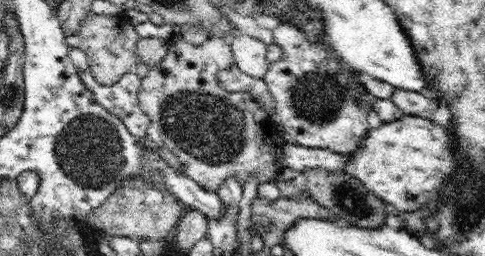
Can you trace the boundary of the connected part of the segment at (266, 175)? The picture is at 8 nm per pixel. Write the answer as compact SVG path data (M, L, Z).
M180 36L168 43L168 52L166 52L165 58L160 62L160 65L150 67L150 72L141 79L140 92L138 92L138 105L140 105L140 109L150 117L150 122L152 122L154 126L154 135L159 140L159 143L163 144L178 157L182 166L184 166L183 169L186 175L192 178L192 180L195 180L204 190L209 190L210 192L217 192L218 188L220 188L220 184L222 184L226 178L230 178L230 176L242 185L250 176L255 178L255 182L257 182L258 185L262 184L262 182L276 181L276 176L278 176L281 170L281 168L274 163L276 162L276 148L282 146L286 141L285 138L280 137L280 127L276 126L276 123L272 121L263 108L260 108L260 105L254 100L250 91L228 92L218 84L218 74L222 70L234 67L237 64L234 59L234 53L232 53L232 47L230 47L230 42L222 38L208 37L204 44L194 46Z

